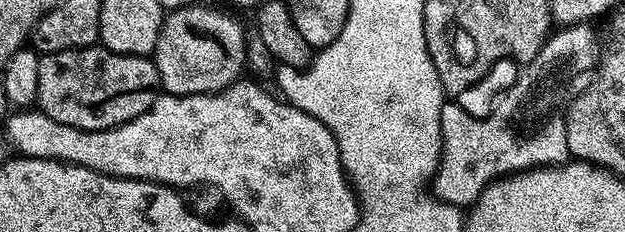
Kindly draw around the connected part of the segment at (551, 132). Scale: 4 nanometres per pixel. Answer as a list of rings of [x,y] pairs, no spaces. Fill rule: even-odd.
[[[578,23],[558,28],[558,33],[556,30],[550,36],[539,55],[535,55],[535,59],[528,61],[522,68],[525,70],[518,75],[517,82],[502,95],[501,102],[494,107],[490,117],[472,117],[463,106],[453,102],[456,100],[446,100],[441,112],[441,161],[431,182],[432,196],[447,205],[469,207],[480,200],[481,193],[498,179],[524,173],[526,170],[563,165],[570,160],[565,114],[575,93],[573,80],[580,73],[587,72],[593,64],[596,66],[602,56],[601,45],[593,34],[593,27],[589,23]]]

